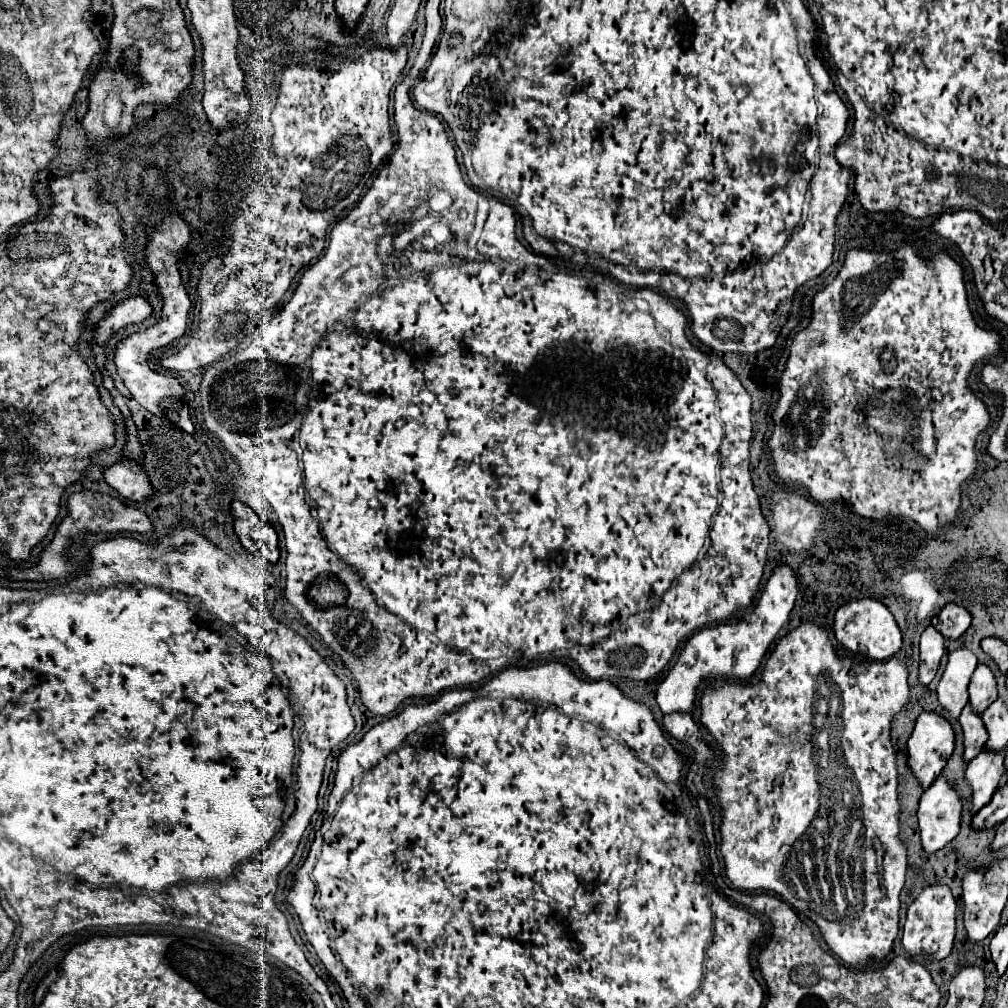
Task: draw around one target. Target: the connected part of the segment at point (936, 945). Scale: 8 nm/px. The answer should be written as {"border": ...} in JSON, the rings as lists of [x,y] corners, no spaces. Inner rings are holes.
{"border":[[[940,885],[926,887],[908,907],[908,917],[904,923],[904,937],[902,937],[906,955],[924,957],[932,961],[946,959],[952,953],[954,945],[954,917],[956,917],[956,901],[950,889]]]}

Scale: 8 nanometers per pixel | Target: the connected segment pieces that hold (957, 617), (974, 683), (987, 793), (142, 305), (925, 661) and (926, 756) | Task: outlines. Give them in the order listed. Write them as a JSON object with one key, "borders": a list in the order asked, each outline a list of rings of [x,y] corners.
{"borders":[[[[946,605],[934,619],[932,619],[932,625],[946,637],[946,639],[958,639],[966,633],[966,629],[970,627],[972,623],[972,617],[970,613],[960,607],[960,605]]],[[[978,665],[970,681],[970,707],[974,713],[984,713],[998,697],[996,679],[986,665]]],[[[980,753],[968,763],[966,781],[972,787],[972,815],[990,803],[1004,773],[1004,753]]],[[[130,297],[120,305],[116,305],[110,311],[110,315],[100,321],[94,335],[94,343],[104,345],[112,333],[124,331],[128,325],[138,325],[146,321],[150,315],[152,315],[152,305],[144,297]]],[[[930,625],[920,637],[920,683],[928,685],[938,671],[940,659],[944,655],[944,637]]],[[[922,713],[908,739],[908,767],[922,789],[932,785],[954,751],[952,725],[936,713]]]]}

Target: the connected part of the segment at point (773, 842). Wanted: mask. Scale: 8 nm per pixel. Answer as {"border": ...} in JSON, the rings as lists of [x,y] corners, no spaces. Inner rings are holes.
{"border":[[[800,625],[780,639],[772,657],[766,663],[760,683],[724,683],[714,689],[706,689],[700,701],[702,723],[718,741],[726,755],[722,769],[716,771],[714,783],[718,787],[718,801],[722,805],[722,855],[726,861],[728,879],[744,891],[774,891],[794,907],[800,915],[810,917],[822,931],[828,947],[848,965],[864,969],[872,963],[880,963],[892,951],[892,943],[898,933],[900,891],[906,875],[906,847],[898,839],[898,777],[896,777],[896,753],[890,741],[890,721],[908,703],[908,671],[896,657],[888,661],[854,662],[850,657],[838,657],[828,633],[818,625]]]}

